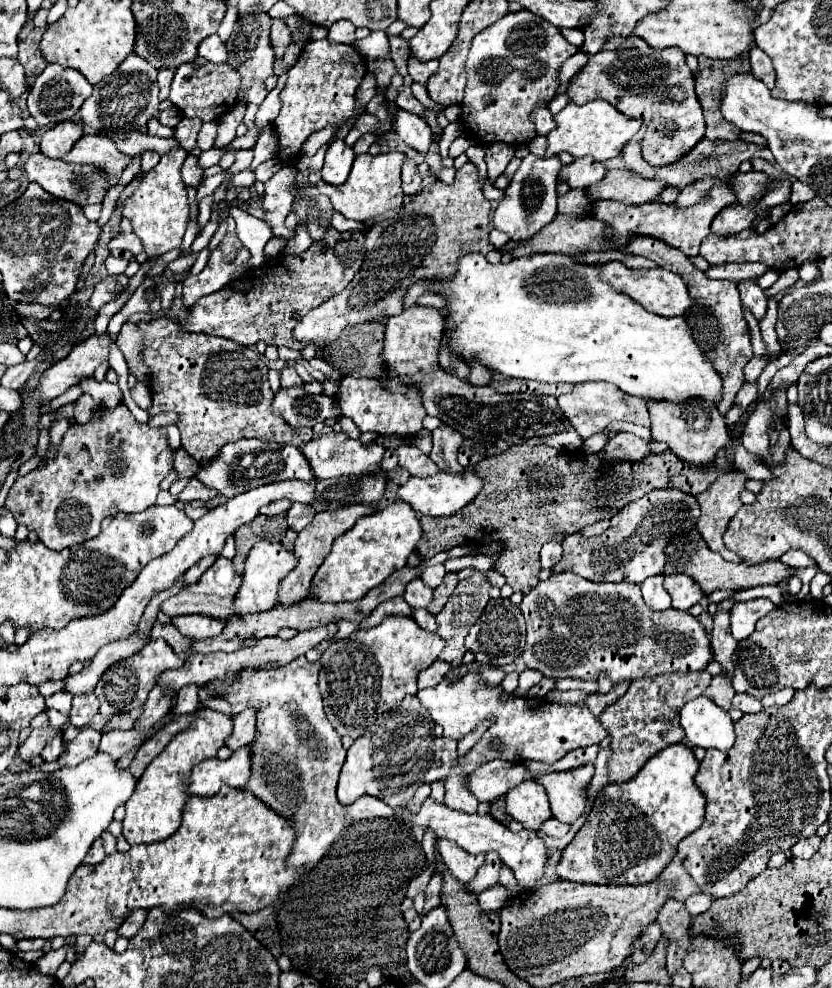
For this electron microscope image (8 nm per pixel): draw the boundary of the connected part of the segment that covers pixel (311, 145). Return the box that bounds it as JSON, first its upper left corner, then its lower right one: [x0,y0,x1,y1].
[301,128,335,154]

